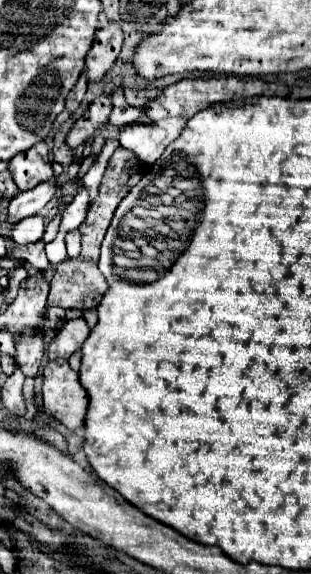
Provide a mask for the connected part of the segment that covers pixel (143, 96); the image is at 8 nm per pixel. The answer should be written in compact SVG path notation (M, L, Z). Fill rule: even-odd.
M125 88L124 92L127 93L127 102L133 106L145 106L145 102L149 102L149 98L153 98L157 92L153 89L137 90Z

